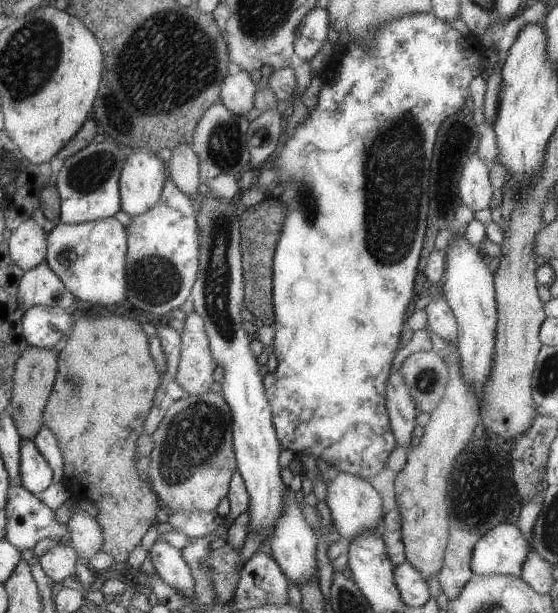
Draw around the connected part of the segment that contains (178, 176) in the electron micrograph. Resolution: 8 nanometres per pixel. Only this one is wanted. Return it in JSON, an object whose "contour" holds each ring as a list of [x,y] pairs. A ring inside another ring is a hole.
{"contour":[[[178,144],[171,149],[171,157],[165,164],[172,183],[189,199],[194,200],[200,183],[199,161],[187,144]]]}

